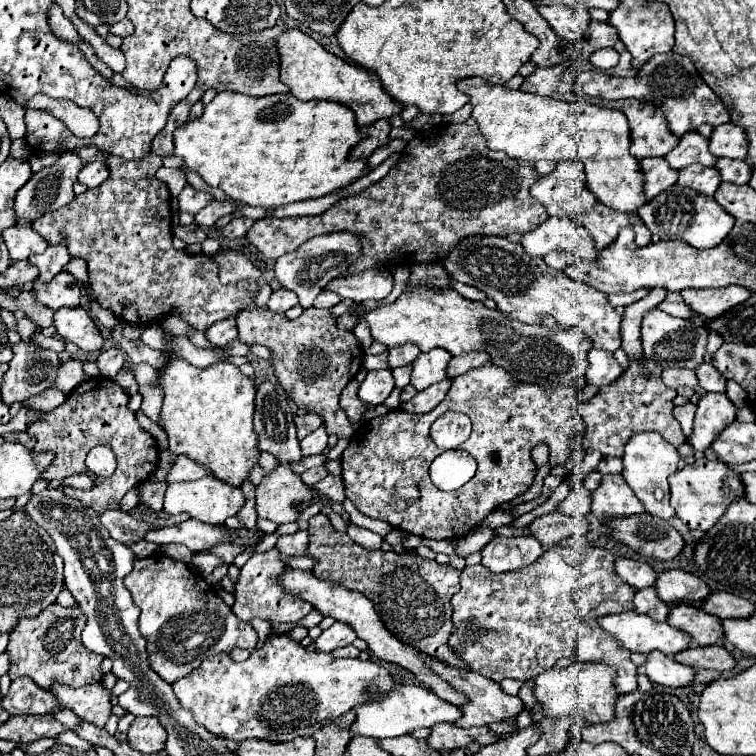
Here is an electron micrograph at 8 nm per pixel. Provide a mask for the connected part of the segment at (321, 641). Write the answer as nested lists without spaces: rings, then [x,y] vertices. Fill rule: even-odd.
[[[334,622],[328,630],[324,630],[318,640],[314,642],[316,644],[316,650],[320,652],[332,652],[336,648],[342,648],[342,646],[348,646],[356,640],[356,632],[348,628],[346,622]]]

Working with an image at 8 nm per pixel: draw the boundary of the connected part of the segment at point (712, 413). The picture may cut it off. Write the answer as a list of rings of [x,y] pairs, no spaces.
[[[706,392],[700,398],[698,410],[696,410],[690,444],[696,450],[704,452],[712,444],[712,440],[718,436],[718,432],[722,432],[734,420],[736,420],[736,406],[728,400],[728,396]]]

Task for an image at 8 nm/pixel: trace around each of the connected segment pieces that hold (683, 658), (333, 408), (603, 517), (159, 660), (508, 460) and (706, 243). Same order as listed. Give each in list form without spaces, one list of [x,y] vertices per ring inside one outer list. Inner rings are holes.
[[[698,646],[698,648],[688,648],[682,650],[674,656],[676,662],[688,664],[694,670],[708,668],[708,670],[732,670],[736,666],[736,660],[724,646]]]
[[[250,302],[238,312],[236,320],[242,342],[248,346],[262,344],[272,352],[274,374],[298,408],[322,416],[328,434],[336,434],[338,438],[354,434],[346,412],[338,406],[338,398],[344,386],[358,374],[364,350],[352,332],[336,326],[336,318],[332,318],[330,310],[308,308],[300,318],[288,320],[284,314],[274,314],[268,308],[260,308],[256,302]]]
[[[604,476],[598,490],[592,492],[592,518],[598,520],[604,528],[608,520],[622,516],[644,514],[642,502],[634,496],[632,488],[622,476]]]
[[[150,556],[134,562],[134,570],[124,578],[126,588],[130,590],[134,604],[142,610],[140,614],[140,634],[148,640],[148,662],[152,670],[166,682],[176,682],[184,676],[188,676],[192,670],[196,670],[206,658],[222,652],[230,652],[234,648],[246,648],[254,650],[258,644],[256,630],[234,616],[230,606],[224,604],[224,600],[216,594],[212,586],[206,584],[206,580],[190,570],[186,564],[172,560],[168,556]]]
[[[486,364],[482,368],[466,372],[464,376],[454,378],[448,396],[432,412],[408,414],[404,410],[392,410],[386,416],[362,424],[342,454],[342,478],[344,478],[346,498],[352,500],[358,512],[362,512],[364,516],[374,520],[384,520],[392,528],[398,528],[402,532],[416,534],[420,538],[458,540],[468,532],[476,530],[482,524],[482,520],[488,514],[492,514],[500,504],[510,502],[512,498],[520,496],[530,488],[538,472],[538,466],[530,458],[530,450],[536,444],[540,442],[548,444],[550,448],[548,464],[560,466],[570,458],[570,454],[574,452],[574,444],[582,436],[584,436],[584,424],[582,416],[578,416],[578,400],[574,388],[558,386],[556,390],[544,390],[534,384],[520,384],[512,378],[510,372],[502,370],[500,366]],[[448,410],[470,416],[472,436],[464,442],[464,450],[478,462],[474,478],[454,492],[438,490],[428,474],[432,460],[442,454],[442,448],[438,448],[432,442],[428,432],[432,422]]]
[[[674,184],[666,192],[660,192],[646,206],[638,208],[638,216],[644,220],[646,228],[652,232],[654,240],[678,238],[700,250],[718,246],[730,234],[730,230],[734,226],[734,216],[730,216],[714,198],[706,198],[702,194],[696,194],[692,198],[692,190],[682,188],[678,184]]]

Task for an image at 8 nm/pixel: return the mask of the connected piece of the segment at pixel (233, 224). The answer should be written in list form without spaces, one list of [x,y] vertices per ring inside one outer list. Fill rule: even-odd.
[[[238,216],[238,218],[232,218],[232,220],[222,228],[222,234],[224,234],[226,238],[242,238],[252,224],[254,224],[254,220]]]

